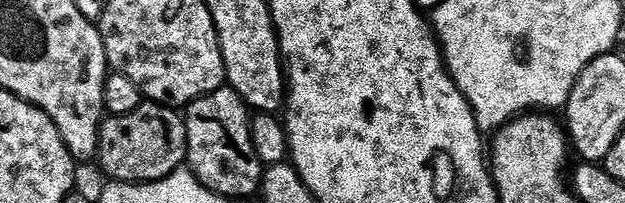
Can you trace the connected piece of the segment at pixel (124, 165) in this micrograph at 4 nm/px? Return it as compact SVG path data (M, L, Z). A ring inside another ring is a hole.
M142 104L127 116L106 117L99 127L101 139L97 142L97 158L105 178L115 182L159 182L182 169L187 162L187 128L184 117L176 109L156 104Z

